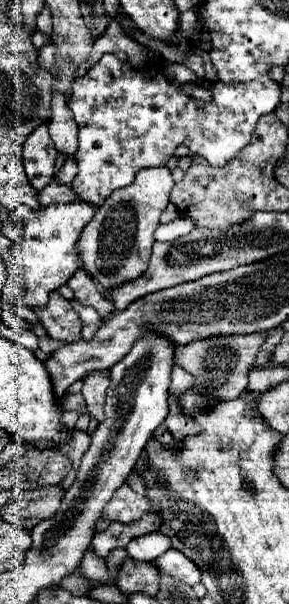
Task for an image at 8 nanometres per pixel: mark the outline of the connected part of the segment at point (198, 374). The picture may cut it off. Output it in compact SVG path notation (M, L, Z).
M233 334L233 336L215 336L207 340L197 340L187 346L175 348L175 364L179 364L183 370L195 376L197 380L197 392L199 394L185 394L183 398L175 400L169 398L169 416L165 420L165 426L175 438L183 438L189 434L199 434L201 428L197 428L187 414L193 412L197 406L211 406L219 400L233 400L241 396L241 392L247 388L247 372L249 366L255 362L255 356L265 342L267 334Z

